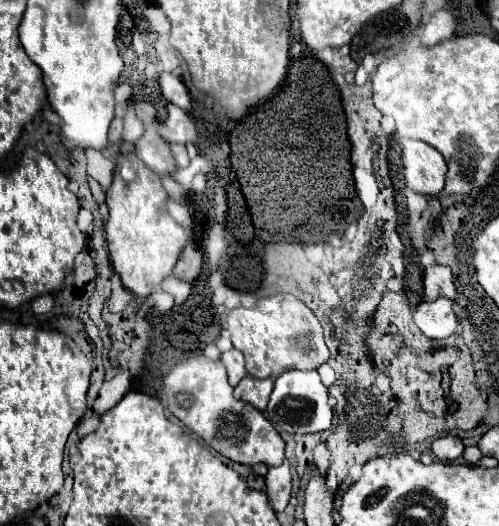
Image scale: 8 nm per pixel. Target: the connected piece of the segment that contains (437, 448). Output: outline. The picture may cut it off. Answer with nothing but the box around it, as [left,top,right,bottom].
[430,436,464,462]

